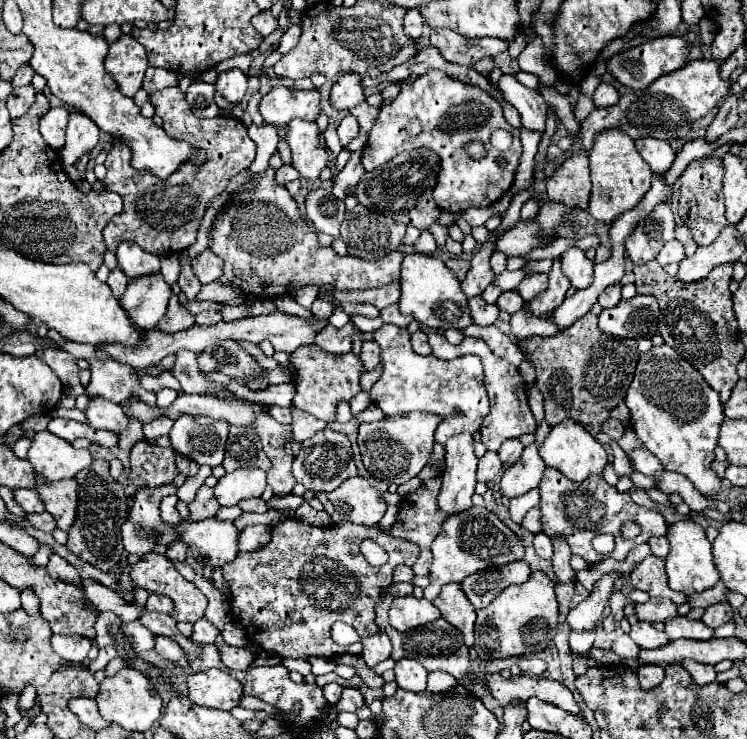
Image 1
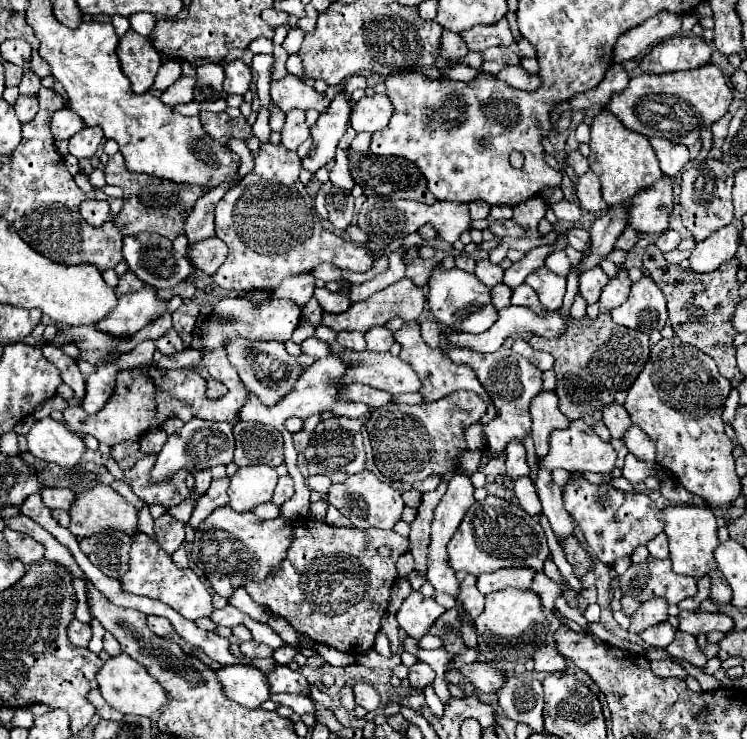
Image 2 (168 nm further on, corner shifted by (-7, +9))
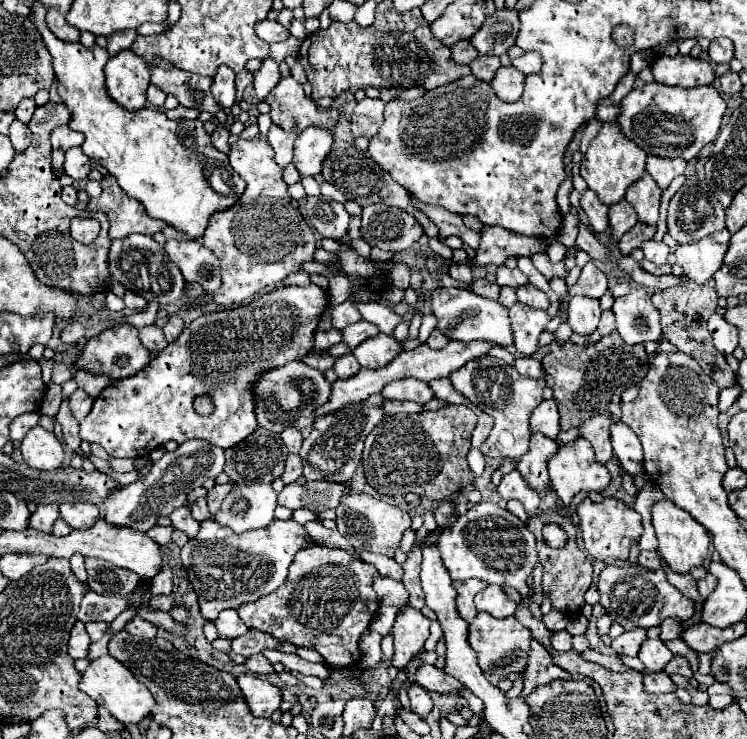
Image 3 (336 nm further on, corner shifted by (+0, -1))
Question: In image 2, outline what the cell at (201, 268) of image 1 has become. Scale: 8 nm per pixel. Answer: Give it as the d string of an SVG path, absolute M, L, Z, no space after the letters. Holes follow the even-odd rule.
M210 237L210 239L194 243L188 249L188 255L190 255L192 263L196 265L196 269L200 269L200 271L204 271L208 275L214 275L216 269L226 261L228 247L218 237Z

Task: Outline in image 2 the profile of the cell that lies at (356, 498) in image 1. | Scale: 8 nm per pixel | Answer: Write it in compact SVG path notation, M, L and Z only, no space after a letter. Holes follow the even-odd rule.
M360 471L356 475L350 475L344 483L334 483L328 489L328 501L352 521L358 529L378 527L378 529L392 529L394 523L400 519L400 513L404 509L404 501L396 489L392 489L388 483L382 483L372 471Z

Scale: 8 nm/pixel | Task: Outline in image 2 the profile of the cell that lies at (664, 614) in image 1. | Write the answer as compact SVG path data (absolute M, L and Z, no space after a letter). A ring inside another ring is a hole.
M654 597L652 601L646 601L638 607L638 611L632 615L632 623L628 627L630 633L640 633L648 629L650 625L668 621L668 603L660 597Z

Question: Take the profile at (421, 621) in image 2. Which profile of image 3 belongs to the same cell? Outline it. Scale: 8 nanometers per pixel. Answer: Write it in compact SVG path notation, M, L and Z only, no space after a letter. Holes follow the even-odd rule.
M401 607L393 625L393 643L395 643L395 655L391 663L397 669L403 669L425 645L429 637L429 625L431 621L423 617L421 611L413 607Z

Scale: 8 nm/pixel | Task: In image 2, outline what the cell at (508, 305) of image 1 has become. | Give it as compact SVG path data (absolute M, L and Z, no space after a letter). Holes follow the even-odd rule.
M526 283L518 285L514 291L512 291L512 305L526 305L530 309L542 309L538 297L536 297L536 291L532 291Z

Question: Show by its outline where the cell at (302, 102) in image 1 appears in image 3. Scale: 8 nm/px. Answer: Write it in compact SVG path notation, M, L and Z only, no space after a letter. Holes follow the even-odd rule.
M283 77L265 97L271 107L271 121L285 131L301 133L305 127L321 127L333 133L339 121L339 109L319 109L311 97L303 93L303 85L293 77Z

